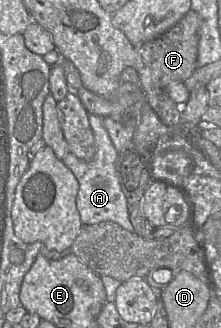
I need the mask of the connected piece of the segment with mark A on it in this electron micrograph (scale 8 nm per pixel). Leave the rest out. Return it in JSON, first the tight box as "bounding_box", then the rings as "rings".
{"bounding_box":[62,114,134,233],"rings":[[[88,114],[88,116],[97,145],[97,154],[95,159],[91,162],[84,162],[77,158],[73,153],[68,153],[68,155],[62,160],[73,172],[79,182],[79,192],[76,203],[81,221],[83,226],[111,221],[117,223],[125,230],[134,233],[134,228],[129,220],[127,200],[122,192],[118,179],[118,152],[103,125],[102,118],[104,117],[99,117],[94,114]]]}

